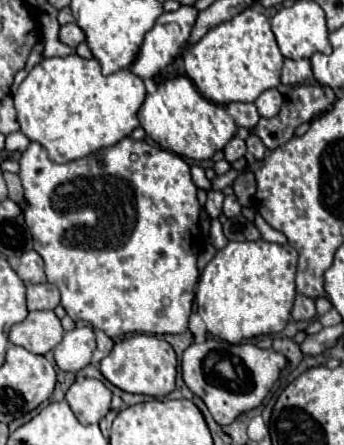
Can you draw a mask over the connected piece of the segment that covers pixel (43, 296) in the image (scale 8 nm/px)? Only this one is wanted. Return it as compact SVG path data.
M29 284L27 308L29 310L53 310L59 306L59 290L53 284Z

